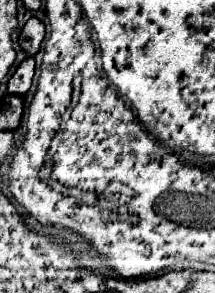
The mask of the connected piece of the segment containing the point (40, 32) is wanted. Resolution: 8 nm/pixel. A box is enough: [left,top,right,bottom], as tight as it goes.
[20,17,46,55]

